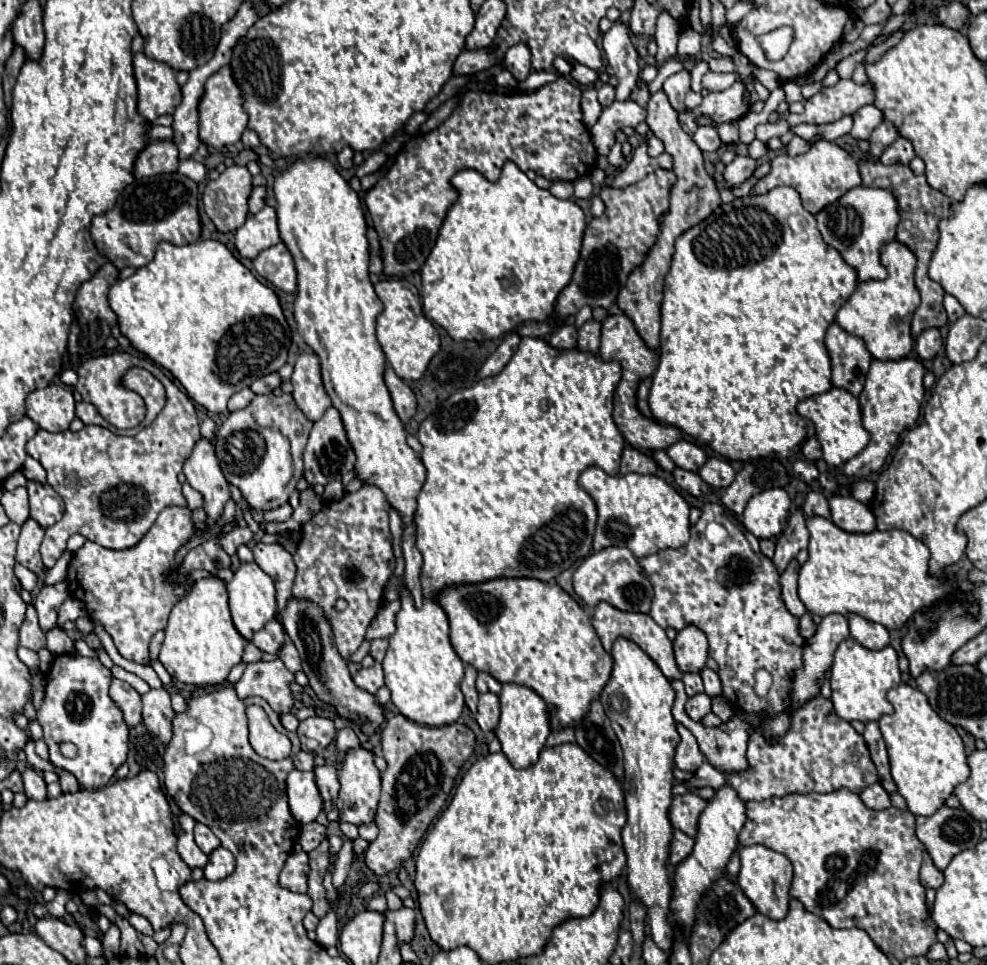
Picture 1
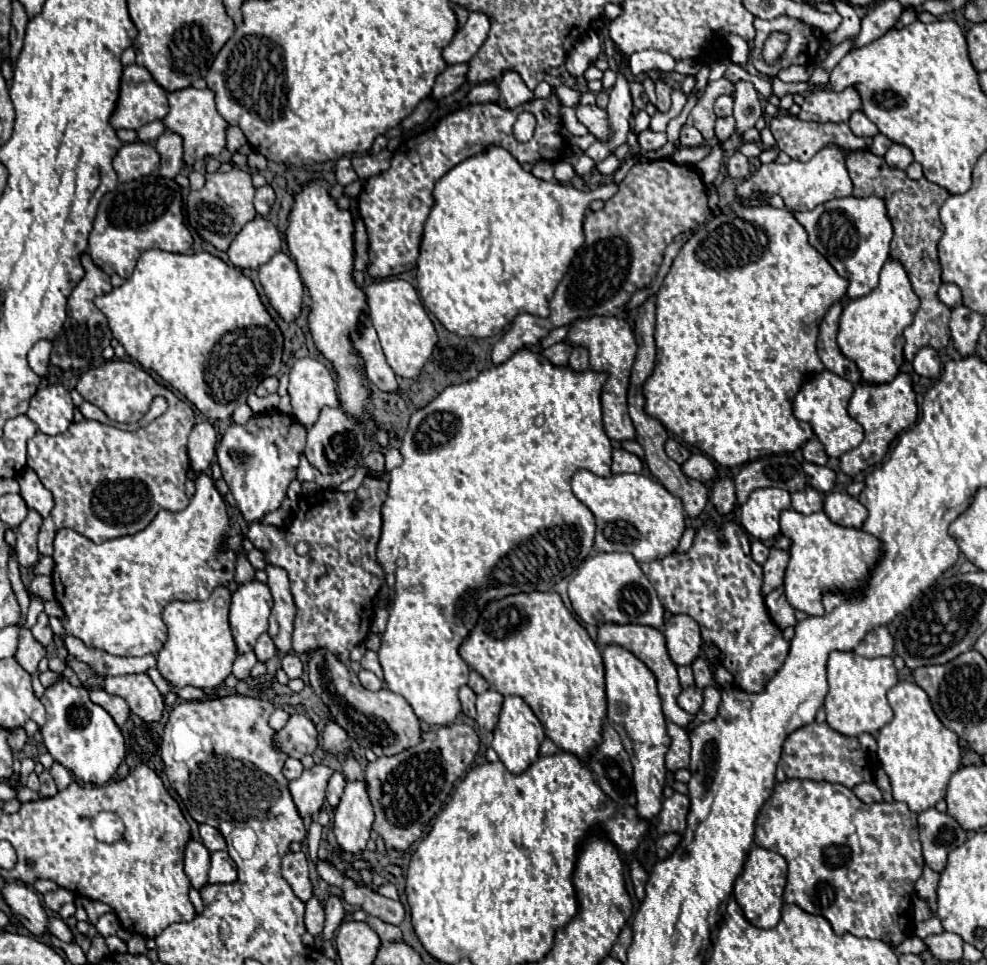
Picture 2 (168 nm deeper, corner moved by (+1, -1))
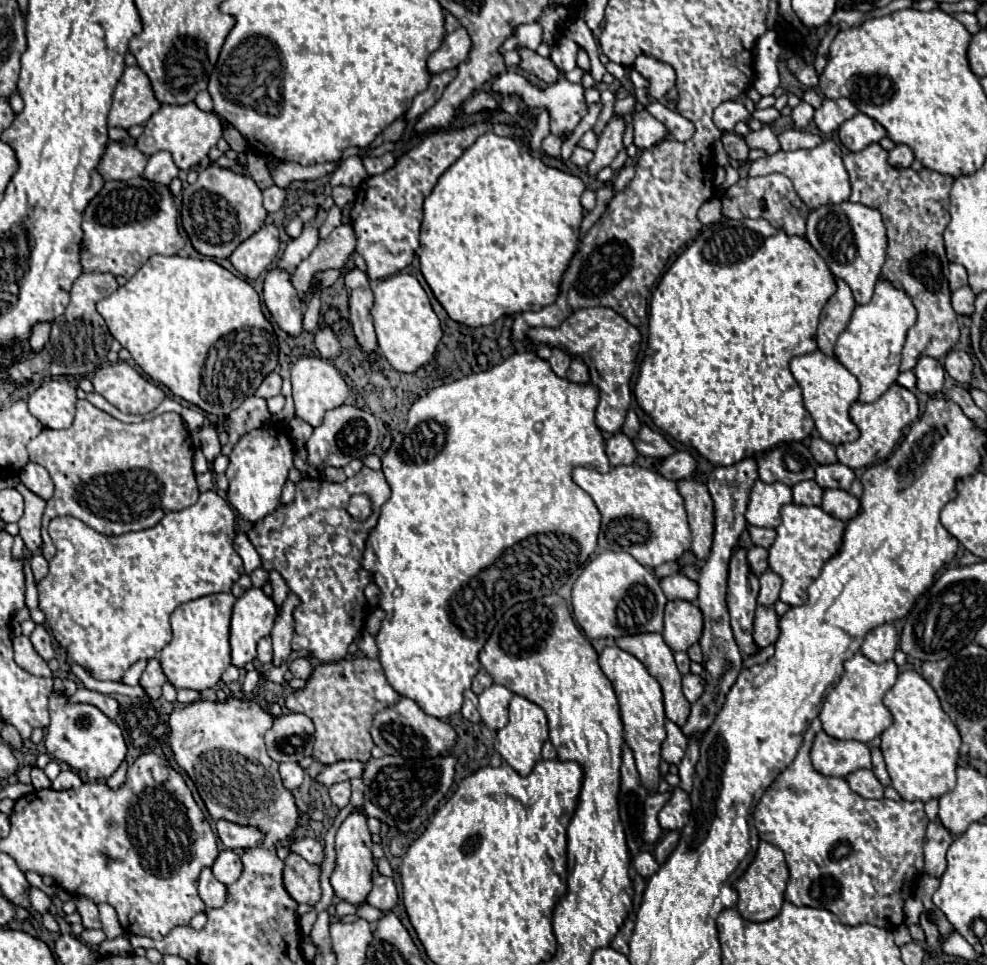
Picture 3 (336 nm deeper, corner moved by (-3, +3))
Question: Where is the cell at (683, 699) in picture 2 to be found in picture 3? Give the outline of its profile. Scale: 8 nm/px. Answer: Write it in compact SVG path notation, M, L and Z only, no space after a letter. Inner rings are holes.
M693 673L683 675L683 695L687 697L689 703L695 703L703 691L705 691L705 681L701 675L693 675Z

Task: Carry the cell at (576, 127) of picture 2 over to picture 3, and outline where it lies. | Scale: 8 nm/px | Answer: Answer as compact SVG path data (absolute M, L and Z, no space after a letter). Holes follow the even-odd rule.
M577 145L572 153L570 161L579 168L585 168L593 157L593 152L584 150L582 147Z

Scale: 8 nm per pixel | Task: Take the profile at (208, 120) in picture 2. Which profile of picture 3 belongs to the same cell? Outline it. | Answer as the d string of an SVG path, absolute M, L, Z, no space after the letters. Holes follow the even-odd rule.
M191 103L191 105L163 105L145 123L145 131L135 141L135 147L147 157L157 151L169 151L173 155L175 165L181 171L189 171L201 159L207 157L209 149L217 145L221 133L223 133L223 129L221 129L221 119L217 113L205 113L195 103Z

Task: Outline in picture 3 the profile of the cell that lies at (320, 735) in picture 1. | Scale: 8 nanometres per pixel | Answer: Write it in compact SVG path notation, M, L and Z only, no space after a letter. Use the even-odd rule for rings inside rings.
M285 713L273 719L273 727L265 733L267 753L277 763L299 763L311 755L313 725L309 717L299 713Z

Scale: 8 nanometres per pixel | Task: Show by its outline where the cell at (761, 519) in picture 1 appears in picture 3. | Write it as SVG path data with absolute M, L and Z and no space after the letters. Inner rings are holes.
M761 479L755 481L751 489L751 499L747 505L745 519L755 527L777 527L781 521L781 507L791 503L791 487L783 483L767 485Z

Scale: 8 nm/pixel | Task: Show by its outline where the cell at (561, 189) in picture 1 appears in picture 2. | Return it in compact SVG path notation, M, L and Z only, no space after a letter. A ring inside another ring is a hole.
M559 161L559 163L555 165L555 179L557 179L559 183L569 183L573 177L575 177L575 171L573 171L571 163Z

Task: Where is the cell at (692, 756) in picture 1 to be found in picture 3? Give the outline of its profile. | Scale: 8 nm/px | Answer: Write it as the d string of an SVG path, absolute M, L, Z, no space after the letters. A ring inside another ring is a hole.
M665 721L665 729L667 729L667 737L661 743L661 757L667 763L679 765L687 751L687 737L681 733L681 729L673 721Z

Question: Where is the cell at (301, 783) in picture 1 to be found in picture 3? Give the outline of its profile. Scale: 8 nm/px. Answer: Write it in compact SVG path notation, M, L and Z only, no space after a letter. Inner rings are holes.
M337 761L333 765L327 765L317 775L317 781L323 783L323 785L327 785L327 787L331 787L333 783L347 781L347 779L353 779L353 777L361 777L363 769L365 769L363 761Z

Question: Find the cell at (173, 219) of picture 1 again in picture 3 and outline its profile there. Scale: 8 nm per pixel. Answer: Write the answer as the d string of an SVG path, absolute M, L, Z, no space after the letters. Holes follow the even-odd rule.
M143 177L129 181L107 181L103 189L89 201L83 213L83 247L81 247L81 267L83 273L111 273L131 279L151 255L177 255L185 241L177 227L177 209L173 197L165 185L155 185Z

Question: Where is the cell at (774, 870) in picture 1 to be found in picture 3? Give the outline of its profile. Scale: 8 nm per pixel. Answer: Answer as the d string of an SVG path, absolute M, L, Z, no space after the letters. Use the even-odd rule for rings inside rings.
M761 841L755 859L745 869L745 873L733 883L733 889L739 895L737 911L741 913L741 917L747 921L769 921L771 917L775 917L785 901L783 893L785 893L787 879L789 879L789 869L787 869L783 851L767 841Z

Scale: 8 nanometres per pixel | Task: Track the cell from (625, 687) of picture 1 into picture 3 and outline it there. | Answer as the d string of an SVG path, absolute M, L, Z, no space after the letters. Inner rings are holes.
M609 643L599 655L599 667L605 677L613 683L615 695L621 707L621 719L625 725L625 743L633 751L635 765L643 785L649 791L657 791L659 783L659 761L661 761L661 743L665 739L665 711L663 711L663 695L659 683L647 673L645 665L635 659L631 653L619 649L615 643Z

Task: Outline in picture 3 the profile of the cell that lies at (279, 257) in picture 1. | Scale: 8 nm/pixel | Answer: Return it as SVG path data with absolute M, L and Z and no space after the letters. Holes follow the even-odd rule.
M279 269L267 271L263 285L263 301L273 321L279 325L279 329L283 329L291 337L297 337L301 333L303 313L301 313L301 301L289 277L291 277L289 273Z

